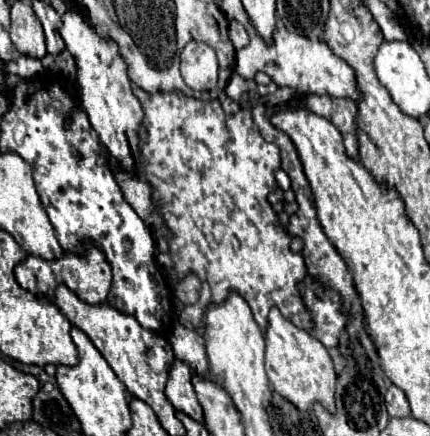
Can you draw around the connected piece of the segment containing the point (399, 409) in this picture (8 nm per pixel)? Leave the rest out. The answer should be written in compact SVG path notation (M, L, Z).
M391 386L387 390L387 396L385 396L385 402L387 402L387 410L389 410L389 416L393 418L405 418L409 416L409 402L407 402L407 396L401 388L397 386Z

